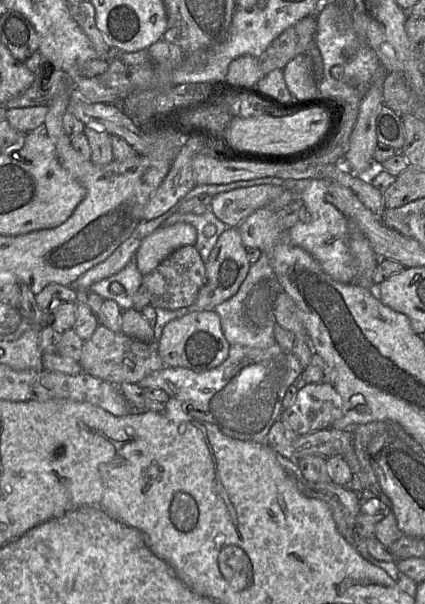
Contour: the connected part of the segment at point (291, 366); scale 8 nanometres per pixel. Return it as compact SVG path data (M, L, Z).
M278 343L268 348L230 345L227 359L218 367L196 372L183 367L164 367L151 373L137 384L141 388L151 387L164 390L170 397L179 400L183 408L194 418L217 426L225 435L249 442L264 443L272 425L280 419L283 399L287 389L297 384L304 369L299 360L283 350Z

